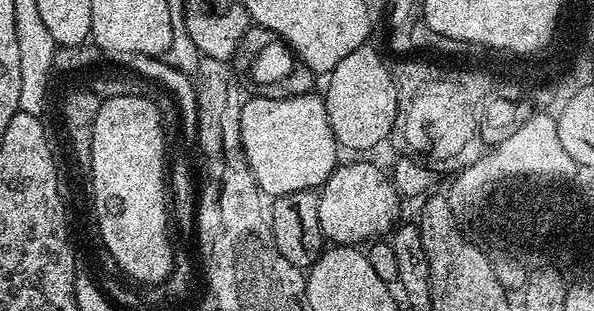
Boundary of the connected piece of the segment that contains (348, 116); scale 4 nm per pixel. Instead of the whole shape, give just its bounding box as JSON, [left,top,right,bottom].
[324,45,398,151]

